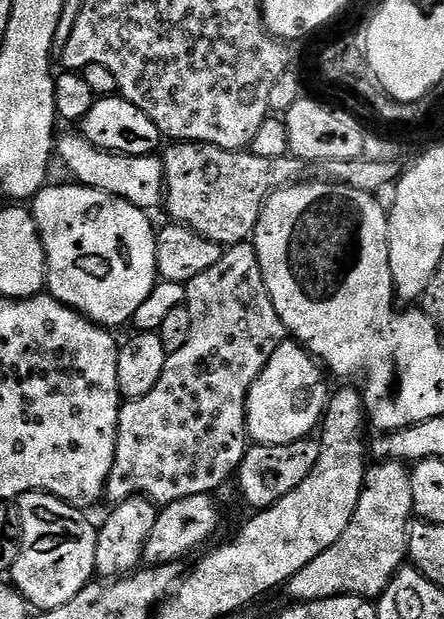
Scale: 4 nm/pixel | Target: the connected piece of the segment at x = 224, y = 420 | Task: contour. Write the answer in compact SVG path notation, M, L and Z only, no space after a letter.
M250 241L238 242L236 246L228 246L224 249L221 260L213 264L201 276L193 276L191 282L186 283L189 316L193 319L193 328L189 328L189 341L181 347L178 352L167 355L165 372L161 372L161 380L153 388L153 392L145 392L145 396L124 401L119 408L119 423L117 424L117 452L113 472L107 477L107 493L105 495L108 503L114 504L124 502L130 498L149 498L160 507L173 504L177 500L185 500L185 496L201 496L202 494L214 495L218 486L223 486L227 481L232 481L233 475L238 471L243 458L247 455L249 439L247 437L247 397L249 388L253 388L253 380L261 376L265 364L269 364L269 356L277 352L277 348L288 337L285 324L281 316L277 316L277 308L273 308L273 300L269 296L269 288L265 288L265 280L261 272L259 257L254 245Z

